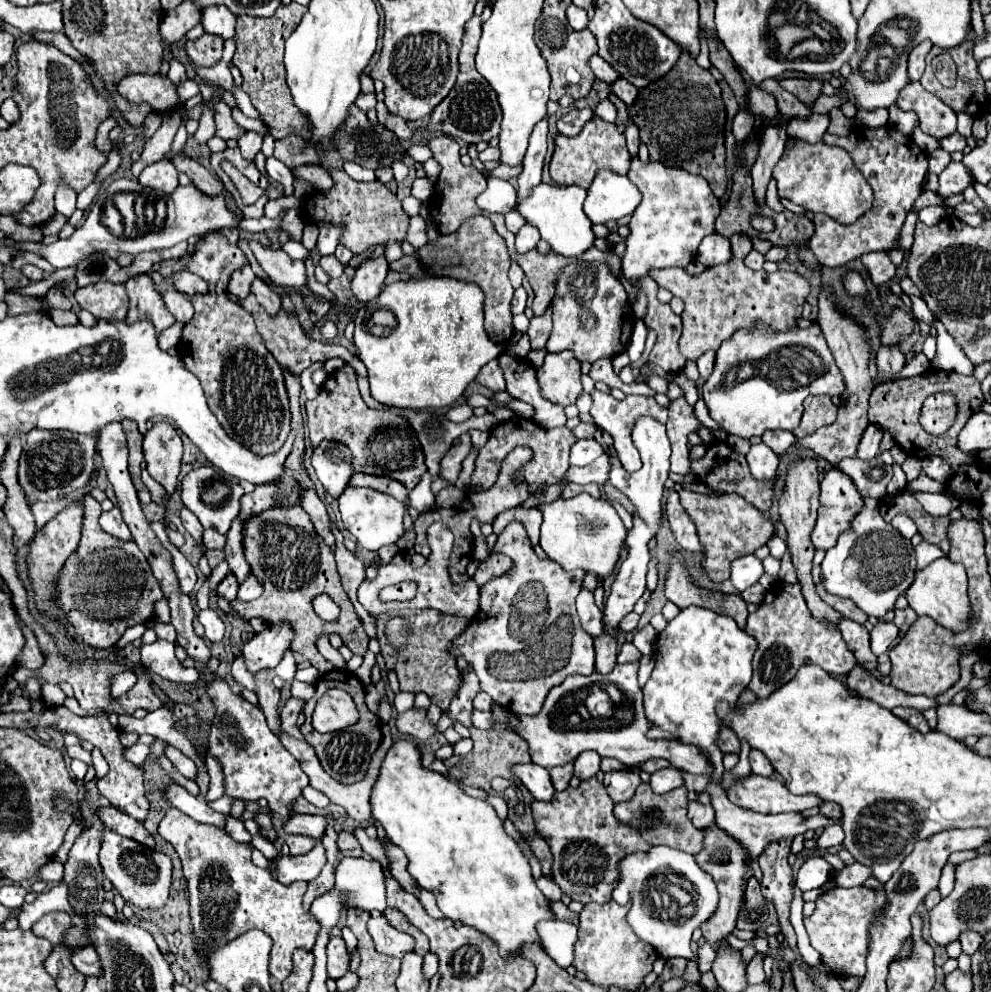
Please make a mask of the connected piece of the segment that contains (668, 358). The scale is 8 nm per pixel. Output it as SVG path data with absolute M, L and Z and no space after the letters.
M648 276L640 280L640 288L648 296L648 312L644 316L644 324L656 330L658 338L648 356L648 362L660 366L664 372L680 372L686 364L686 358L678 350L678 340L682 334L680 316L676 316L668 304L660 304L656 298L658 284Z

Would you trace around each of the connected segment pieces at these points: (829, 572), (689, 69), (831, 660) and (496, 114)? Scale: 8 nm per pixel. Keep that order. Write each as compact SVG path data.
M866 498L862 512L852 520L852 528L848 532L844 532L838 538L838 544L826 552L820 576L822 576L824 588L830 594L856 602L856 606L860 606L860 610L864 610L868 616L882 618L886 614L886 610L894 608L896 598L904 590L908 590L910 582L914 580L914 572L916 572L916 558L914 558L914 548L912 548L910 540L902 538L888 522L882 520L882 516L878 514L878 500Z
M684 50L676 66L660 80L640 90L630 116L640 128L640 140L648 146L650 158L660 160L668 166L686 168L708 180L716 198L726 192L726 172L724 172L724 122L726 112L720 98L720 86L714 76L700 68L696 60Z
M778 582L778 586L768 590L760 608L748 616L744 630L758 640L758 650L752 662L754 676L748 686L758 698L768 698L770 694L774 694L774 690L790 682L790 678L804 664L820 666L830 676L848 674L856 666L856 658L854 654L850 654L844 638L840 636L840 630L830 622L812 616L802 598L802 586L798 582Z
M474 16L468 24L466 24L466 34L462 38L462 50L460 50L460 72L458 72L458 82L454 84L454 88L450 90L450 94L434 108L432 118L428 122L428 130L438 130L444 132L452 138L460 138L464 142L476 144L476 142L488 142L490 138L498 136L500 132L500 120L502 120L502 110L498 106L496 94L490 88L490 84L478 74L476 66L474 66L474 56L476 56L476 46L480 40L480 28L482 22L478 16Z

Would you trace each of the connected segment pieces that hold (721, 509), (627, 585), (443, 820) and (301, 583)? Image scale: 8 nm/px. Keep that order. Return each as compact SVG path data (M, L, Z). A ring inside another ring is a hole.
M680 490L678 494L680 504L684 506L684 510L688 510L690 518L696 524L700 544L704 546L704 560L700 566L706 570L710 582L726 582L730 576L730 562L740 556L752 554L760 546L764 546L768 538L774 534L772 520L766 520L758 508L748 504L738 494L722 494L718 498L696 494L690 490Z
M638 418L636 426L632 430L632 440L642 456L642 468L638 472L626 472L618 460L612 460L612 470L610 470L610 482L620 490L634 506L632 522L634 526L626 534L626 546L628 546L628 556L620 564L616 578L612 582L610 594L606 598L606 608L604 608L604 622L608 626L618 628L618 622L632 612L636 600L644 594L646 586L646 566L650 560L650 550L648 542L654 538L660 530L662 522L662 494L664 494L664 482L668 480L670 474L670 442L666 436L664 424L656 422L654 418Z
M404 738L392 744L372 788L370 806L372 818L382 824L386 836L408 856L408 872L422 888L434 892L438 908L446 918L454 922L460 920L462 924L484 932L498 944L504 958L510 954L518 956L518 948L524 942L540 942L534 926L540 920L554 918L554 914L532 878L528 860L520 852L518 844L506 834L496 810L486 800L468 796L456 780L426 768L422 764L422 748L414 740Z
M294 506L290 510L272 508L256 518L250 518L244 526L244 550L246 550L246 560L252 568L252 574L264 584L264 594L252 602L234 602L234 610L242 618L250 620L250 618L260 616L266 622L288 620L296 632L292 650L302 654L314 668L320 670L320 674L330 672L330 662L324 660L324 656L316 650L316 638L324 632L340 634L344 644L354 654L364 656L368 652L370 638L366 636L362 628L362 622L356 616L352 602L342 590L334 554L324 544L324 540L316 534L302 506ZM318 594L328 594L340 606L340 620L326 622L314 612L312 600Z

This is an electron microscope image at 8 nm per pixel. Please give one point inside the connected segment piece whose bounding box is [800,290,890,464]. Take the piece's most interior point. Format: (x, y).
(848, 343)

